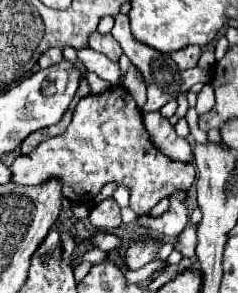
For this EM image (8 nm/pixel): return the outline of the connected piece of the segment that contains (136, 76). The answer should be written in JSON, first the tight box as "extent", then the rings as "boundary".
{"extent":[123,66,146,110],"boundary":[[[129,66],[129,70],[125,72],[125,78],[123,78],[123,86],[129,90],[129,94],[135,98],[139,110],[143,110],[145,106],[146,98],[146,84],[141,78],[141,74],[137,72],[135,66]]]}

